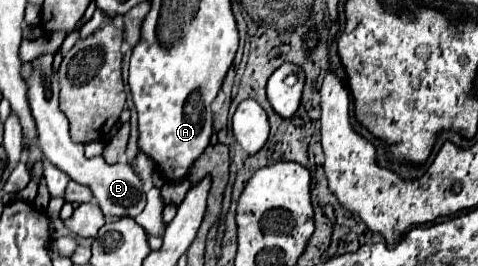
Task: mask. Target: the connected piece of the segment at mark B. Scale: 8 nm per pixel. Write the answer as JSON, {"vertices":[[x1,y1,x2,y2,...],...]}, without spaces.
{"vertices":[[53,54,35,58,33,60,35,72,29,78,29,106,31,106,33,118,37,120,39,146,43,150,45,158,51,164,55,164,57,168,61,168,65,174,69,174,69,178,73,178,75,182,87,184,93,190,93,196,97,198,103,214,137,216,147,204,147,196,145,196,139,176,125,162,117,162,111,166,101,158,85,158,83,144,77,144,71,140,69,120,65,118,65,114,59,108,59,80,51,68,51,62,53,62]]}

